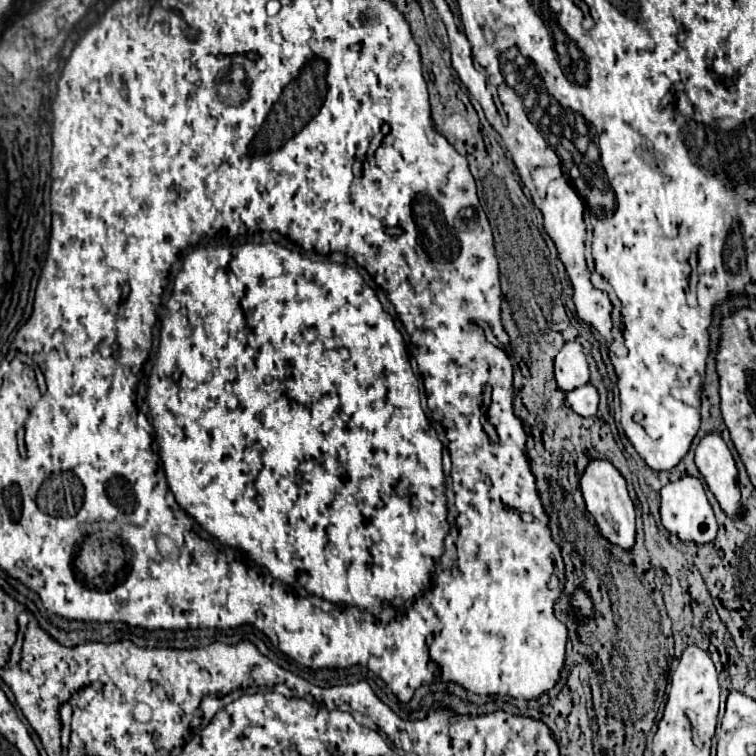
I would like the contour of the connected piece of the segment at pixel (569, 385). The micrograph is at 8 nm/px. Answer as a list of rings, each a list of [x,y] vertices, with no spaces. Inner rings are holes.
[[[565,343],[555,357],[555,381],[557,387],[567,393],[589,383],[589,369],[579,343]]]

